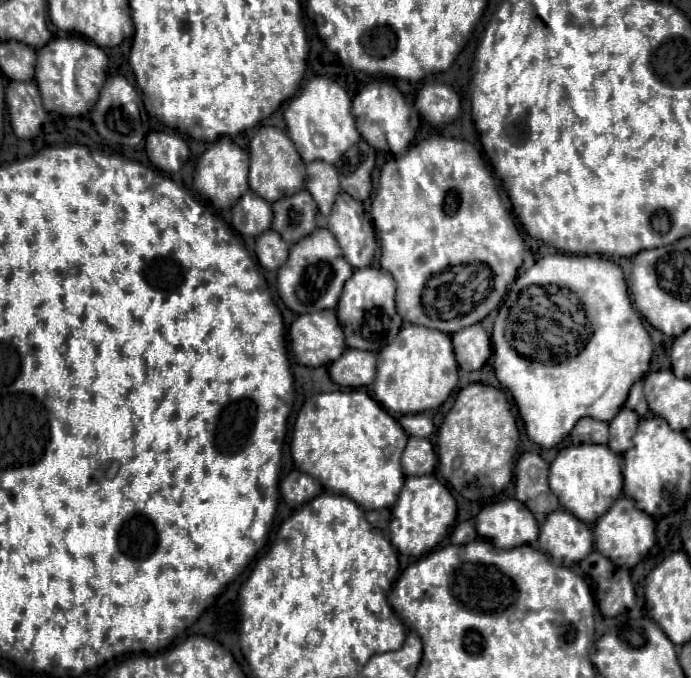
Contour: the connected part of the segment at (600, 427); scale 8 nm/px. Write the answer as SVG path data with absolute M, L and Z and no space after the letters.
M584 417L576 423L570 437L574 443L606 443L608 441L608 423Z

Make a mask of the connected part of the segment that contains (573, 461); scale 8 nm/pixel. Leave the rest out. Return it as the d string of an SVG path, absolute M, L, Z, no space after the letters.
M574 445L564 447L558 457L550 465L550 489L560 499L560 505L570 511L574 517L578 517L584 523L594 523L598 517L602 517L610 505L622 495L622 457L612 453L608 445Z

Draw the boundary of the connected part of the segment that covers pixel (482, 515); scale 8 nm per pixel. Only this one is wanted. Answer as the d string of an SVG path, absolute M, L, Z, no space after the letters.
M518 499L486 505L476 517L476 531L498 549L536 545L538 541L538 523L530 509Z

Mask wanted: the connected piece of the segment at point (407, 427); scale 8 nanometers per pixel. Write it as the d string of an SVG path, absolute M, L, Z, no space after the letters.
M418 413L418 415L404 415L400 419L400 425L404 427L404 431L408 435L414 435L414 437L430 437L430 433L434 431L434 423L430 417L426 417L424 413Z

